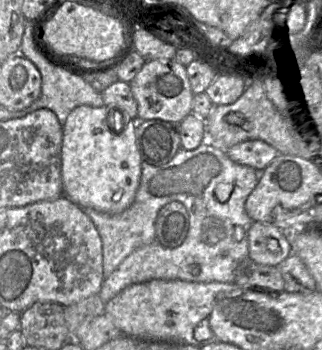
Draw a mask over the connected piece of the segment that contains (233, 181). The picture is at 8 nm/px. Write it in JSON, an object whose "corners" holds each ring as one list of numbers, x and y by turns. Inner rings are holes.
{"corners":[[207,137,196,149,180,148,165,165,155,166,142,160,141,180,134,201,121,213,108,214,81,207,92,220,102,241,104,281,98,295,103,305,127,286,153,279,234,283,235,268,248,257,248,233,253,223,245,211,245,201,257,185,262,171,232,161,226,150],[172,201,185,206,189,215,189,229,180,246,167,248,156,241,155,222,159,210]]}

